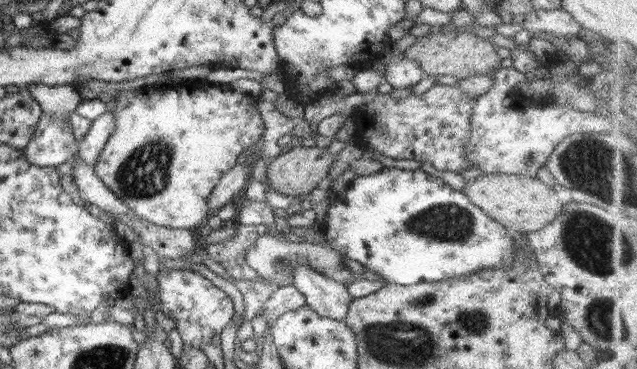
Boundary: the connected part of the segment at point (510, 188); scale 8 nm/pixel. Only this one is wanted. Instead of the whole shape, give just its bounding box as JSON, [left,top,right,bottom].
[462,174,564,234]

